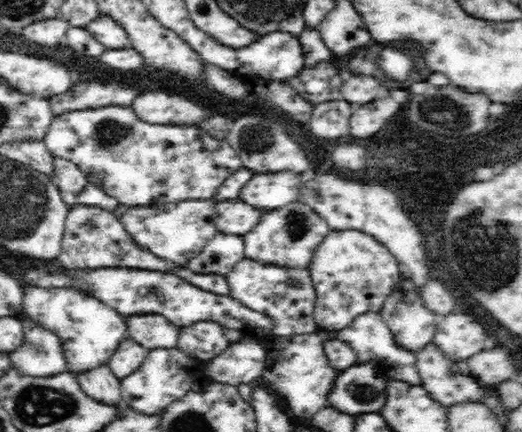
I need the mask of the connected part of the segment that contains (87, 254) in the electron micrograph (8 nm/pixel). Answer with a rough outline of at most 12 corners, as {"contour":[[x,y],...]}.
{"contour":[[69,209],[58,261],[67,269],[172,269],[116,213]]}

